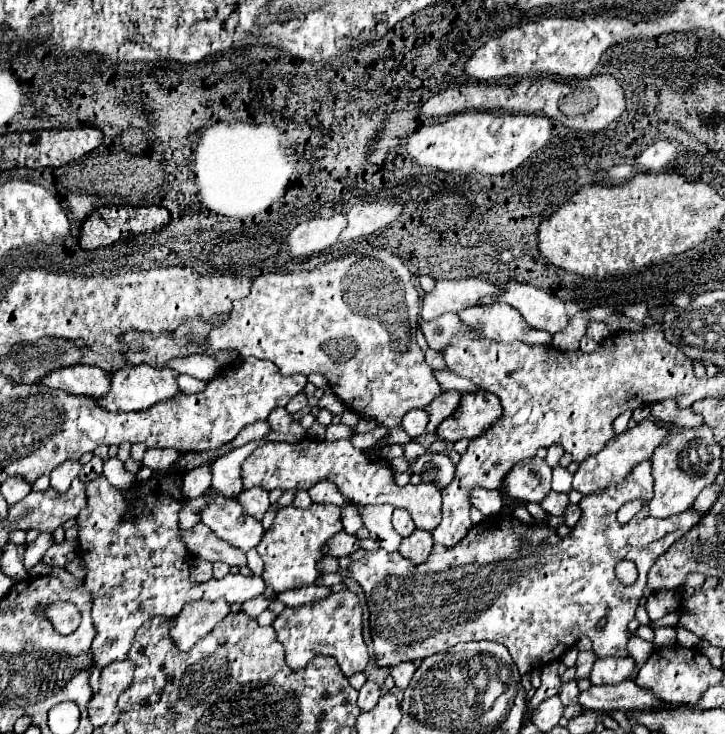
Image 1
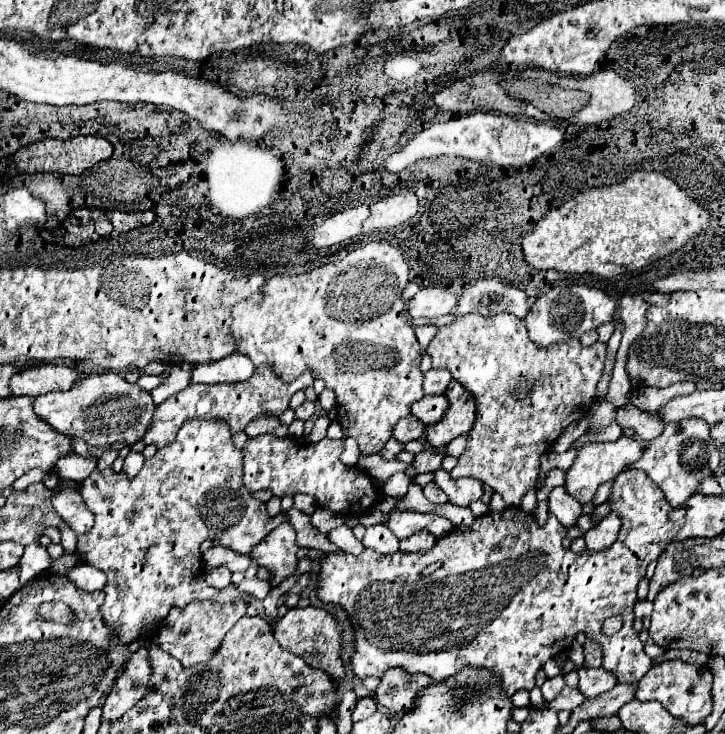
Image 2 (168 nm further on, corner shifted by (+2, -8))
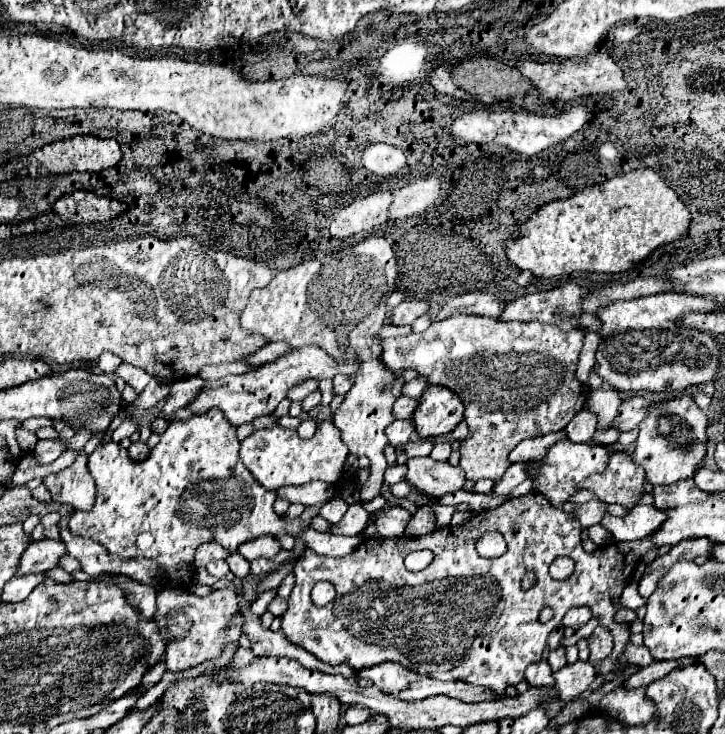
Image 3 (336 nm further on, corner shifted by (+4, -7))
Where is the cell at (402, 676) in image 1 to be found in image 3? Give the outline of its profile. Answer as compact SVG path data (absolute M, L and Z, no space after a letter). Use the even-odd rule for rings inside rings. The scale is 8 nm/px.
M393 662L357 670L357 676L365 678L365 680L371 680L385 694L393 694L393 696L397 696L401 700L421 700L421 698L429 698L429 696L449 696L449 698L457 698L461 702L485 702L485 700L501 698L501 696L493 694L493 690L489 690L489 688L481 688L481 686L473 686L473 684L465 684L465 682L433 680L429 676L423 676L423 674L417 674L417 672L409 672L401 664L393 664Z

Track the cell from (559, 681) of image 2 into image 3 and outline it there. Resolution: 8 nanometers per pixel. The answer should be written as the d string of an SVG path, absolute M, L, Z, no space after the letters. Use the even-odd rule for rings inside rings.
M539 660L539 664L531 664L525 670L525 678L529 684L537 684L537 686L553 686L553 672L551 666L547 664L547 660Z

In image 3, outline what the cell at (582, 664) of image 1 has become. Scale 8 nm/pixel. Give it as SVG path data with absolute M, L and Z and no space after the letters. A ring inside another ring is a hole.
M597 626L595 632L589 638L589 648L591 648L591 656L589 662L597 664L601 660L605 660L605 656L609 656L609 652L613 652L613 636L607 628Z

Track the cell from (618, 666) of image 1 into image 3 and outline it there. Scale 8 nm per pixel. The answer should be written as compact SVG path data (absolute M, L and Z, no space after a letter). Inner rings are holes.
M577 660L575 664L567 664L553 674L557 696L561 702L571 702L581 696L591 682L595 680L595 668L589 662Z

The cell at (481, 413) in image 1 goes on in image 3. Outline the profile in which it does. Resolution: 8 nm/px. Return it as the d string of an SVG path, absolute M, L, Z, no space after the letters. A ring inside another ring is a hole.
M427 386L425 392L419 398L419 406L417 412L413 412L413 424L415 424L415 432L421 438L437 438L437 436L445 436L449 434L459 422L463 420L463 402L459 400L457 394L453 394L449 388L445 386Z

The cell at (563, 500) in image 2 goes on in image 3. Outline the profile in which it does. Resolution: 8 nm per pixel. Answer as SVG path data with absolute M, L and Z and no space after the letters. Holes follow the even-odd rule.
M593 498L587 504L571 504L569 514L575 516L575 518L579 518L579 522L581 522L583 528L591 528L595 524L601 524L603 516L607 514L607 504L601 502L601 500L597 500L597 498Z

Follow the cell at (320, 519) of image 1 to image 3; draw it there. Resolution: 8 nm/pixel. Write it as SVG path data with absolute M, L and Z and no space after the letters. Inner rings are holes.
M259 536L241 544L237 552L249 560L255 560L255 558L273 558L279 550L281 550L279 542L273 536Z

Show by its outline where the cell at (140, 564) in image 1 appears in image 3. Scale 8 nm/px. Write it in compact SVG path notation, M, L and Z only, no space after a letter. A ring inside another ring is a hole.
M211 408L205 414L191 416L189 420L173 420L169 428L161 434L161 442L143 462L131 460L121 444L107 440L99 444L89 456L89 472L95 480L97 500L91 512L73 512L69 520L71 532L75 536L85 536L99 542L109 550L111 556L145 556L155 560L157 564L161 564L163 584L169 586L189 586L193 574L185 572L185 564L193 562L195 550L205 542L219 542L223 544L223 548L235 552L239 544L251 538L263 534L273 536L285 530L295 538L303 538L307 548L323 556L347 556L361 544L361 536L333 536L327 532L315 532L313 528L301 530L299 522L283 520L283 516L275 514L273 502L277 500L277 492L261 488L261 484L257 484L251 472L243 466L239 458L239 440L235 436L235 426L229 424L219 408Z

